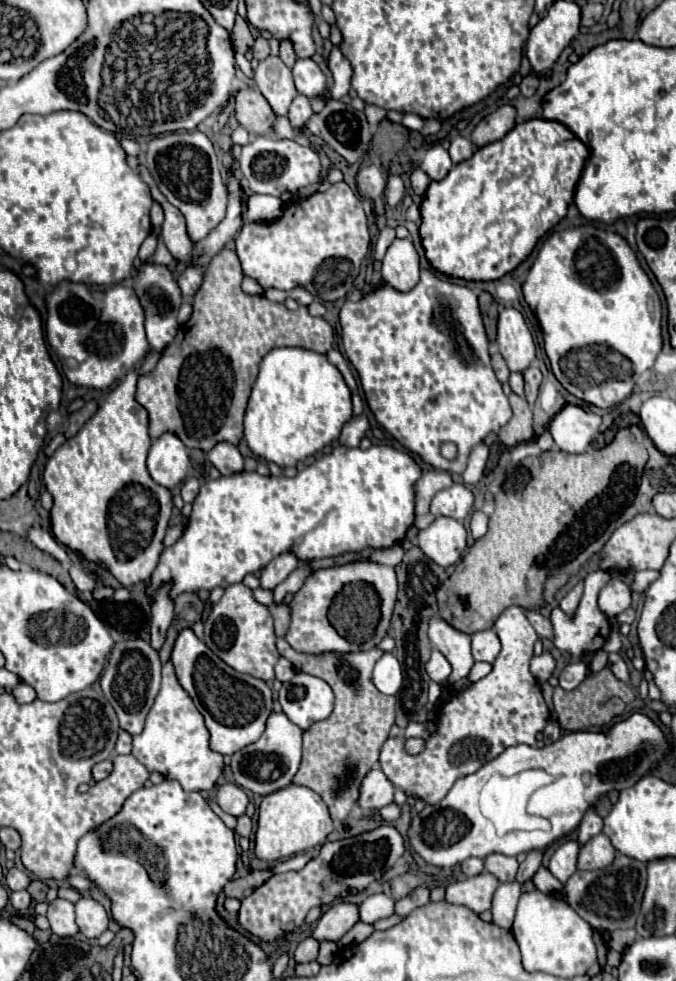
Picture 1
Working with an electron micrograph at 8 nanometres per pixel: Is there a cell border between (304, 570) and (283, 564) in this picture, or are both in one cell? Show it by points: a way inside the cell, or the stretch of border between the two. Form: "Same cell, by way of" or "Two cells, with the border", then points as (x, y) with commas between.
Two cells, with the border (273, 591), (277, 584), (284, 582), (285, 578), (288, 578), (289, 574), (291, 574), (293, 570), (296, 570), (302, 563)

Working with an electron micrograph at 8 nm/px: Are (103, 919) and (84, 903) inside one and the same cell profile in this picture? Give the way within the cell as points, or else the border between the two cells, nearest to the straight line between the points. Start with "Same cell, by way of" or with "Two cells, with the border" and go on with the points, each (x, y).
Same cell, by way of (93, 910)

